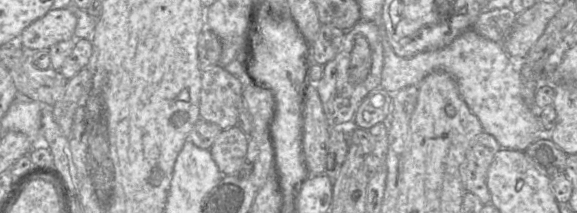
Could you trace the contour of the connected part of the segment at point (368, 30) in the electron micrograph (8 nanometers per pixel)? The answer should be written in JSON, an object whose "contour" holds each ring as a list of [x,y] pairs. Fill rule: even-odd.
{"contour":[[[359,21],[351,29],[345,31],[341,50],[338,54],[323,66],[323,76],[316,83],[316,90],[320,97],[325,116],[331,128],[347,128],[352,125],[356,111],[368,95],[377,87],[381,87],[381,76],[384,65],[384,50],[382,45],[382,31],[380,27],[371,21]],[[364,36],[371,51],[371,68],[367,78],[359,84],[352,84],[348,79],[348,69],[351,59],[351,51],[355,39]]]}

